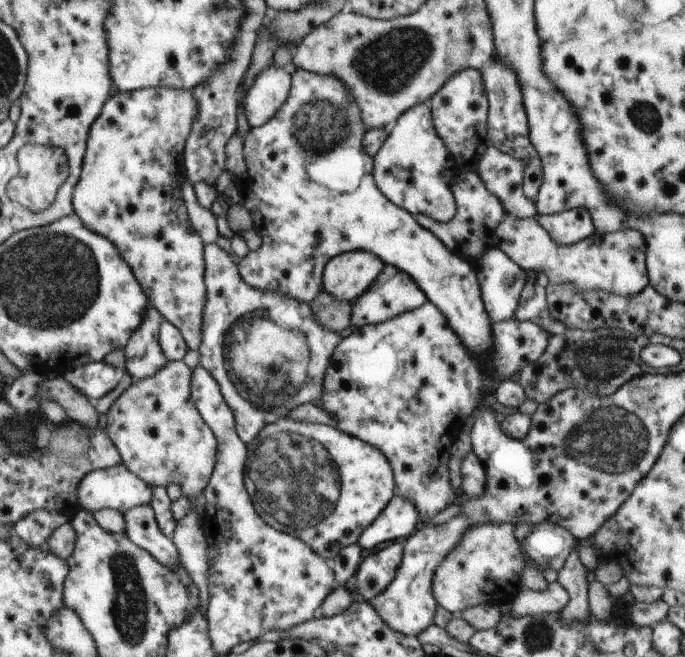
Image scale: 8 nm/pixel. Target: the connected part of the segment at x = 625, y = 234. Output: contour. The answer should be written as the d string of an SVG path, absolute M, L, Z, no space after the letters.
M506 215L495 234L498 249L523 267L529 276L539 280L548 278L548 284L568 282L578 292L604 290L623 297L642 293L651 284L650 272L647 270L647 242L640 231L634 229L610 234L596 231L578 244L562 246L551 239L551 235L535 217L521 219Z

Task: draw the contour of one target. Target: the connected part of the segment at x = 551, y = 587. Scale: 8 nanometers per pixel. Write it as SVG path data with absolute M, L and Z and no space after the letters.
M558 582L548 584L546 590L524 589L512 605L512 616L522 618L522 616L539 616L550 610L560 612L569 602L569 594Z

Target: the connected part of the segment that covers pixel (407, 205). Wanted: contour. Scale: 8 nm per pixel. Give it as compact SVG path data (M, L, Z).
M422 103L407 110L398 123L391 126L382 148L374 157L374 177L378 187L396 206L407 210L411 215L428 215L438 222L450 222L456 212L455 198L450 191L450 183L460 169L457 159L448 150L447 144L436 134L435 124L431 116L431 105Z

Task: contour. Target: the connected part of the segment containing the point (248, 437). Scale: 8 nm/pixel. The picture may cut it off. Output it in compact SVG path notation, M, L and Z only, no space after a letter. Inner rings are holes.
M207 244L205 250L205 258L207 259L207 288L208 288L208 304L206 312L204 313L204 342L201 352L200 365L204 368L208 368L216 376L216 380L220 382L220 386L223 387L224 396L228 400L228 404L232 406L232 410L236 413L237 429L240 436L247 442L252 443L260 432L266 428L270 423L278 422L278 420L286 417L290 417L291 411L302 404L320 403L320 398L324 394L324 376L326 376L326 368L330 364L330 358L338 346L341 338L338 333L326 330L323 326L320 326L318 318L316 318L316 312L312 308L312 303L302 302L301 300L290 298L282 292L266 292L266 290L260 290L251 284L248 284L244 280L243 274L239 264L236 264L232 260L232 256L218 244Z

